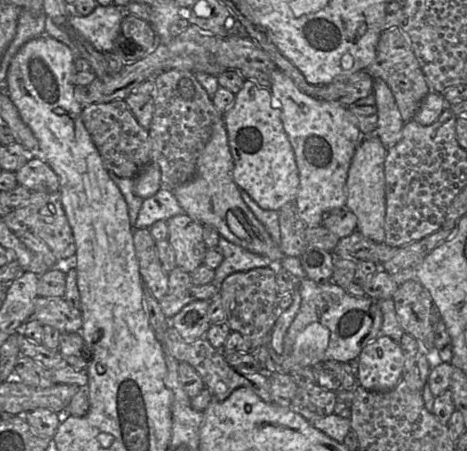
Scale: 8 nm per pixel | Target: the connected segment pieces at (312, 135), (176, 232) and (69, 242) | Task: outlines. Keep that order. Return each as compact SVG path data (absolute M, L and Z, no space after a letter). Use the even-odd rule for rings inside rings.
M279 69L271 73L269 90L280 109L295 155L299 174L295 204L299 217L307 227L319 227L325 216L345 207L348 170L362 134L348 107L307 95Z
M186 213L168 219L168 241L172 245L177 267L192 274L203 264L207 247L204 226Z
M59 190L53 193L31 192L28 199L32 208L31 231L44 241L57 259L66 259L76 253L72 229L61 204Z

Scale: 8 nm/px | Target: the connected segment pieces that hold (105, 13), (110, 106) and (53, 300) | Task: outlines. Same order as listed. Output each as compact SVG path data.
M114 3L98 5L87 16L70 16L68 24L101 53L111 52L120 33L121 21L126 7Z
M125 100L86 106L81 118L108 171L120 178L134 179L150 163L148 131L137 122Z
M38 297L32 318L49 325L61 333L75 333L82 329L81 311L69 306L64 297Z

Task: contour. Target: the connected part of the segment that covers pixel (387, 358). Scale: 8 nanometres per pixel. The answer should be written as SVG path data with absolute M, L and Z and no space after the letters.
M387 336L369 342L357 359L357 383L368 391L389 391L403 377L402 349Z

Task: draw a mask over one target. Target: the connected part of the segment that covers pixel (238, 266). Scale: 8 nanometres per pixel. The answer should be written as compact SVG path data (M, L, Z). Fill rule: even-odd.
M221 236L218 248L222 250L223 261L214 270L215 276L211 283L218 290L229 275L236 272L246 272L254 268L266 267L271 263L267 257L252 253Z

